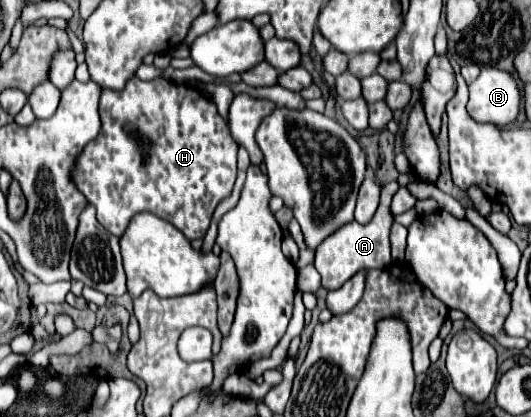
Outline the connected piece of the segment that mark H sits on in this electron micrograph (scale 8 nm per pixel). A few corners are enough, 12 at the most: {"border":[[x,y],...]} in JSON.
{"border":[[187,83],[103,89],[73,181],[119,237],[203,239],[237,143]]}

